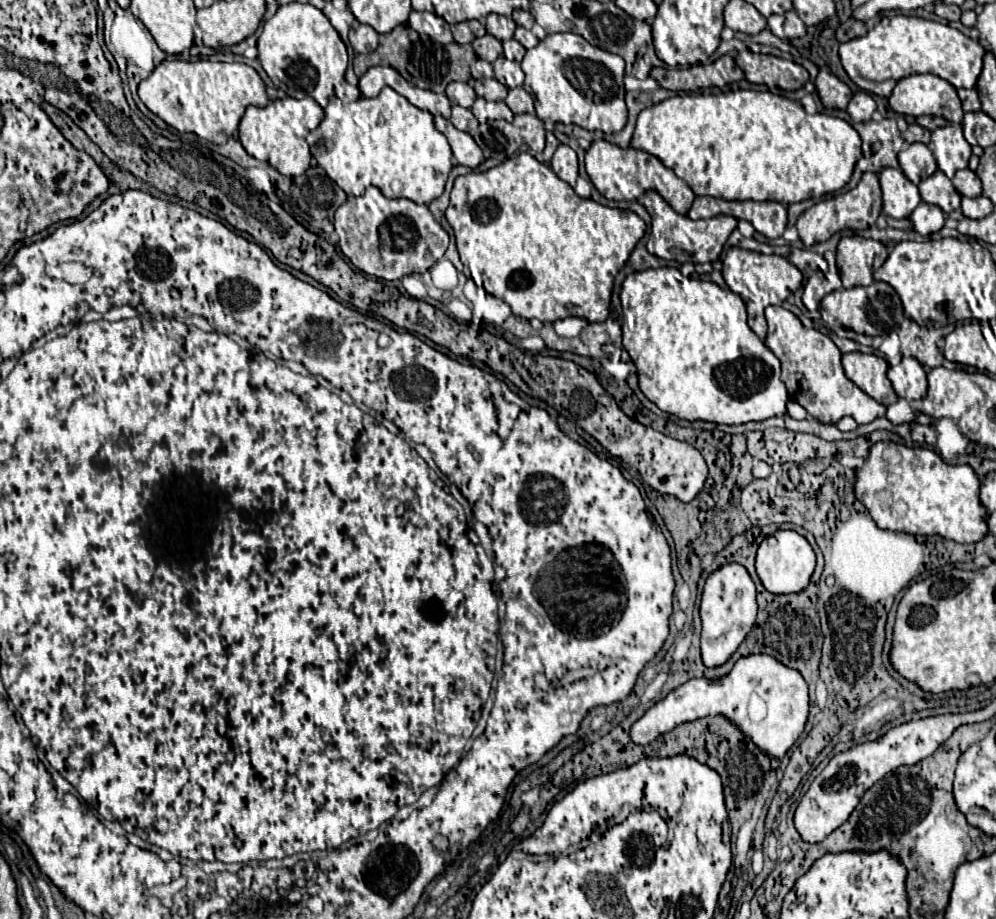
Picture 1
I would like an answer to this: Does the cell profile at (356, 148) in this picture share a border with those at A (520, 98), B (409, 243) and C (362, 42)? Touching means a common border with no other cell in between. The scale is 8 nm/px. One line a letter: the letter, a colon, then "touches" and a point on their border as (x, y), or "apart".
A: apart
B: touches (387, 197)
C: apart

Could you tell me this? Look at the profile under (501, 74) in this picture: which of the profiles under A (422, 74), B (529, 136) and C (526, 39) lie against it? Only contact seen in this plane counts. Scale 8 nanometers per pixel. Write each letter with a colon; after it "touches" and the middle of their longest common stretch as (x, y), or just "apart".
A: apart
B: apart
C: apart

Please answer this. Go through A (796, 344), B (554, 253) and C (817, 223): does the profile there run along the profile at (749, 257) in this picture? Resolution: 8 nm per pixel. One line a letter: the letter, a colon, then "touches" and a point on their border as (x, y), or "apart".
A: touches (766, 319)
B: apart
C: apart

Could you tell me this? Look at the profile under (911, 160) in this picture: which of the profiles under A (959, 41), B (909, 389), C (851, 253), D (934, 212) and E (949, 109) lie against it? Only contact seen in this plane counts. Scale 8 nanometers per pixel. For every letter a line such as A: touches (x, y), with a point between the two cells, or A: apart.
A: apart
B: apart
C: apart
D: apart
E: apart

